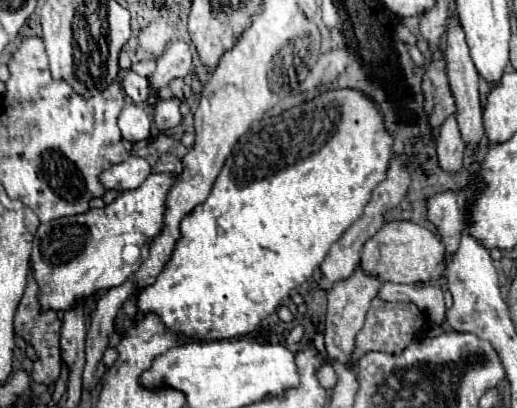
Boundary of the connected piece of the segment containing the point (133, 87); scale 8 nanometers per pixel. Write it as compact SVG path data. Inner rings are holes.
M128 70L126 76L122 78L122 88L124 88L126 96L130 96L132 102L138 106L142 106L144 98L148 98L148 94L152 92L152 90L148 90L148 78L142 78L132 70Z

